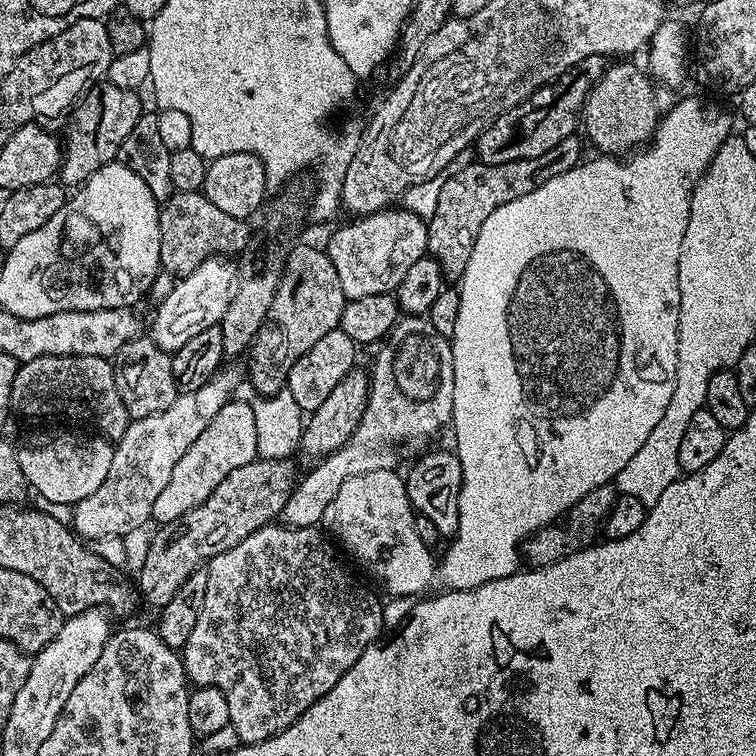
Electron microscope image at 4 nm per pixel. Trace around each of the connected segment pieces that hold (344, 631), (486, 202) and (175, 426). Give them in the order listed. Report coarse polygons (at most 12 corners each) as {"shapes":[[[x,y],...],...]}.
{"shapes":[[[319,527],[206,564],[182,650],[241,744],[302,718],[385,631]],[[576,136],[443,177],[426,223],[445,281],[463,276],[498,206],[581,163]],[[221,367],[162,414],[131,421],[106,482],[71,509],[88,542],[149,523],[174,466],[228,404]]]}

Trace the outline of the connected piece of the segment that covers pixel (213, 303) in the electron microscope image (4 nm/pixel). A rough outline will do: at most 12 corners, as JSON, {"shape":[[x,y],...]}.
{"shape":[[203,260],[157,306],[150,335],[163,352],[219,325],[233,265]]}

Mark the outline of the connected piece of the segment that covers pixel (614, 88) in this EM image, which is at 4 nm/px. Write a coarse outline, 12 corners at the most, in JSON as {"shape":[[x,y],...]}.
{"shape":[[605,67],[584,99],[582,132],[628,154],[658,131],[653,81]]}

